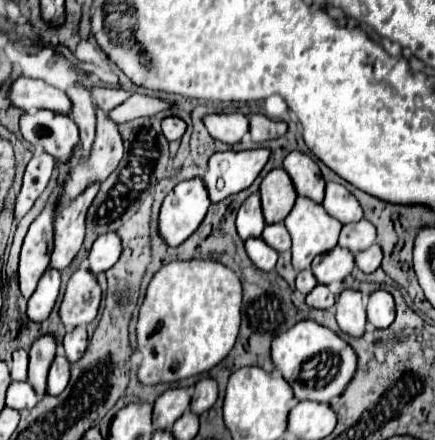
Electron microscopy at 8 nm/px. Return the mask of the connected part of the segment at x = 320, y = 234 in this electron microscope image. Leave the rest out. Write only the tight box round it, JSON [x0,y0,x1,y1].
[284,197,342,271]

